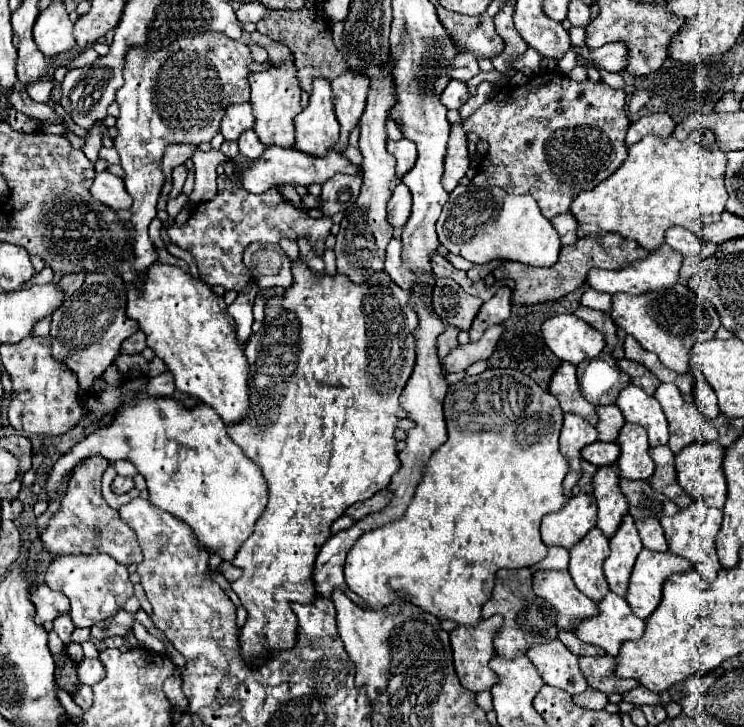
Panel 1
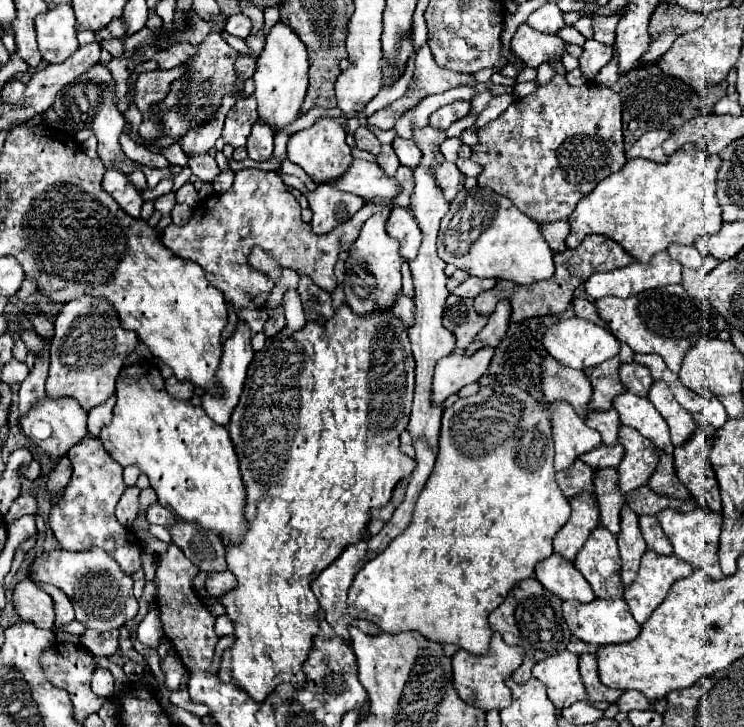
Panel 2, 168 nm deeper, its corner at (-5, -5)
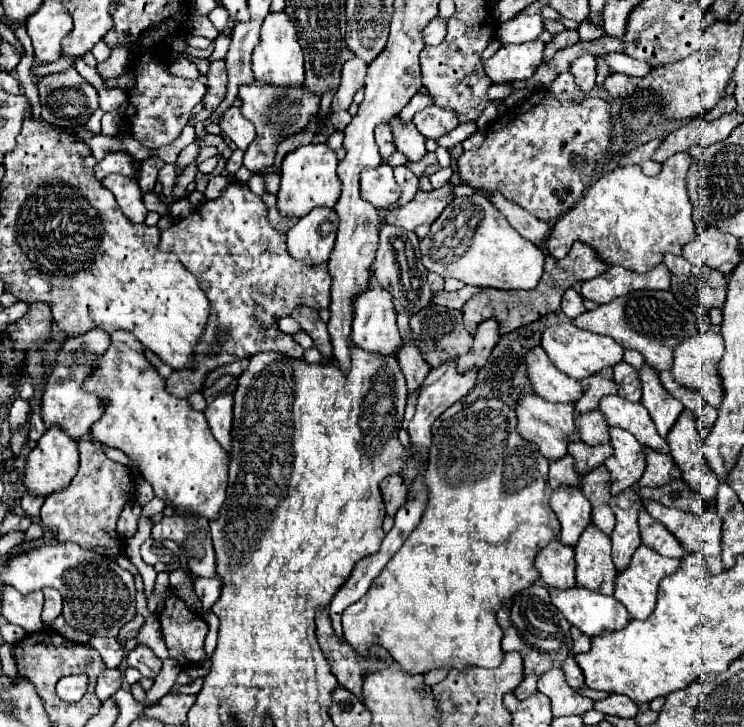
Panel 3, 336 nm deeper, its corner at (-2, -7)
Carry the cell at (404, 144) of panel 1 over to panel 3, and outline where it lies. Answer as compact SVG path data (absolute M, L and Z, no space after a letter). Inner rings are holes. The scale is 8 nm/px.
M400 118L392 120L392 134L394 134L394 146L398 152L402 152L410 162L420 162L426 154L424 136L414 128L414 124L402 124Z

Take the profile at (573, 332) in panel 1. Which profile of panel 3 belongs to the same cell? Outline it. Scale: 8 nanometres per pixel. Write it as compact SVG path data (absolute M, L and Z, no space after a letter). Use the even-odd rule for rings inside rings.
M564 322L564 324L556 324L556 326L546 328L542 334L542 348L548 354L550 362L558 370L562 370L564 374L568 374L576 380L582 380L582 378L586 378L586 376L590 376L606 366L618 364L622 360L622 354L624 354L624 350L612 338L582 330L582 328L574 326L572 322Z

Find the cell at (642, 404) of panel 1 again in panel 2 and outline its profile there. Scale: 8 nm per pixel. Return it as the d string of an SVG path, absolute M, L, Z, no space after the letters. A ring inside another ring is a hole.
M625 392L613 400L613 408L619 412L621 424L627 424L627 426L639 430L659 450L673 454L673 444L669 438L667 422L663 420L663 416L655 410L655 406L647 398Z

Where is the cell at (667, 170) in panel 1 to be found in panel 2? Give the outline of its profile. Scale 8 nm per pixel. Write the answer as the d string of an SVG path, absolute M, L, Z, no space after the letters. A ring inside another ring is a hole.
M693 144L681 146L673 156L669 156L667 164L655 164L651 160L627 160L627 164L617 172L605 178L597 184L597 188L585 196L573 214L569 216L569 238L565 240L567 248L577 248L579 242L587 234L603 234L611 240L615 240L621 248L625 248L635 260L649 262L653 254L667 250L669 244L685 244L691 246L699 236L707 234L707 212L709 212L709 224L715 222L715 228L719 226L719 204L715 198L715 186L717 186L717 170L719 170L719 156L707 154L703 150L697 150Z

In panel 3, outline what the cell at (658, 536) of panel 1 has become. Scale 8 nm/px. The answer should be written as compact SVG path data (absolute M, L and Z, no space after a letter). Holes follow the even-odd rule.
M644 508L638 514L638 524L640 524L642 544L650 546L652 550L656 550L668 558L682 558L684 556L684 548L680 546L680 542L660 522L656 522Z

